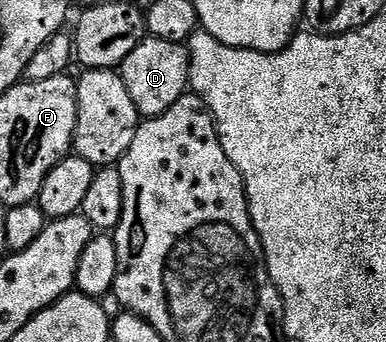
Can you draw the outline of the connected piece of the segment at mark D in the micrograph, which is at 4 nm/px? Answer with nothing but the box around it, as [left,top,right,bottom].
[120,37,190,119]

